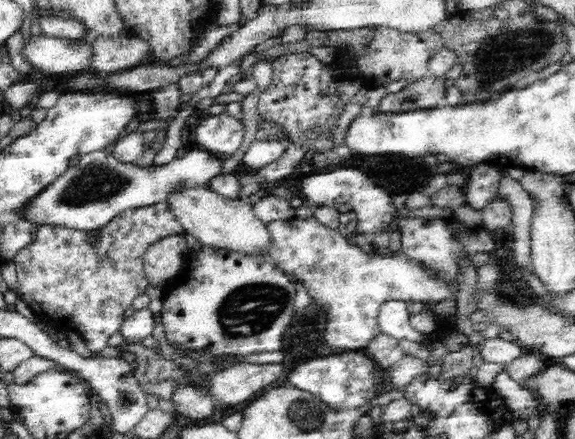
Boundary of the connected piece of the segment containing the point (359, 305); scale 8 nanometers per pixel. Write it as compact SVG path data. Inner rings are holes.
M316 217L308 219L277 220L266 224L269 232L269 248L266 258L288 275L292 282L304 283L320 311L326 312L324 342L340 350L362 351L378 334L379 310L384 302L442 302L455 300L454 288L444 286L424 268L420 262L407 258L382 256L376 252L364 252L358 246L350 246L338 229L322 225Z

